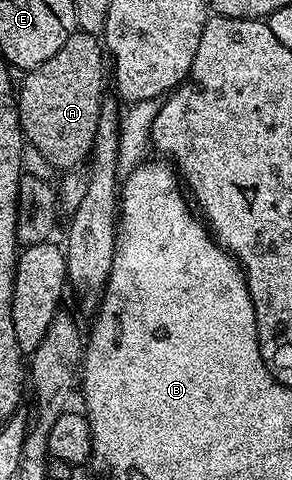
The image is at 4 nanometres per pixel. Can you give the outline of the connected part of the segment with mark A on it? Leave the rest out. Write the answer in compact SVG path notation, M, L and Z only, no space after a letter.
M76 29L57 56L26 71L23 83L18 83L19 122L26 141L35 145L56 171L74 170L88 161L103 108L103 74L105 78L105 50L100 39Z

